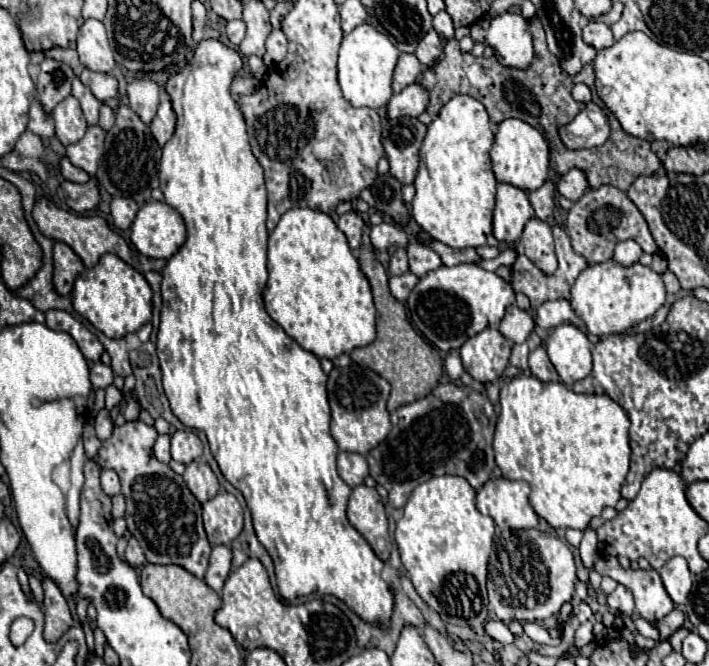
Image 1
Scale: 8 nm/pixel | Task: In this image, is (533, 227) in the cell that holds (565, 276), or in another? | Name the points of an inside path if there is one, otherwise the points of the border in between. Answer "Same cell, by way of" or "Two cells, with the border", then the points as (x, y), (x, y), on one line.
Two cells, with the border (518, 254), (529, 257), (530, 261), (535, 263), (544, 273), (554, 273), (558, 268), (558, 262), (555, 255), (552, 223)

